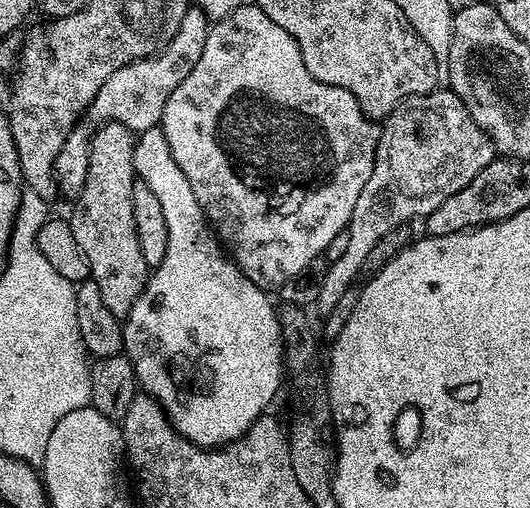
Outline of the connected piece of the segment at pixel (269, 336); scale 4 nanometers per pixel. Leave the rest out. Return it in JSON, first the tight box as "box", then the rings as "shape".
{"box":[123,126,286,448],"shape":[[[160,126],[140,131],[136,135],[136,139],[133,167],[138,179],[145,182],[151,188],[151,192],[155,192],[155,198],[159,200],[159,206],[163,208],[163,220],[167,224],[167,252],[161,263],[152,267],[149,283],[143,288],[141,295],[133,301],[129,315],[123,320],[123,340],[125,341],[123,353],[126,358],[131,360],[131,364],[135,368],[138,387],[161,404],[165,415],[169,417],[169,423],[188,442],[206,448],[220,448],[243,437],[251,428],[251,424],[255,424],[255,420],[270,409],[269,405],[272,404],[273,397],[281,390],[281,382],[283,386],[283,379],[286,377],[285,345],[281,335],[279,310],[276,305],[273,307],[272,300],[265,295],[268,293],[262,287],[256,286],[223,249],[216,233],[209,225],[209,220],[206,218],[199,200],[195,200],[195,192],[191,192],[191,183],[187,181],[187,176],[183,176],[183,168],[179,168],[179,164],[175,164],[175,156],[171,156],[171,144],[167,144],[167,136],[162,132]]]}

